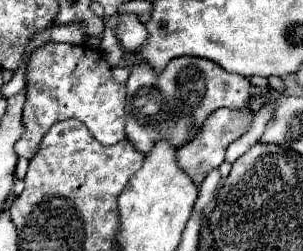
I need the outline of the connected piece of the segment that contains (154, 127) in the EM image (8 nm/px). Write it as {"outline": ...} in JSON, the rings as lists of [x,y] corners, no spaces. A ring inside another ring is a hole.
{"outline":[[[176,57],[160,75],[146,61],[140,61],[132,67],[126,81],[126,137],[144,153],[150,151],[156,139],[168,139],[174,147],[180,147],[214,109],[246,107],[248,97],[250,81],[246,77],[228,73],[204,57]]]}

